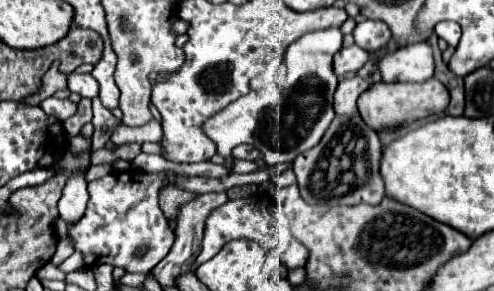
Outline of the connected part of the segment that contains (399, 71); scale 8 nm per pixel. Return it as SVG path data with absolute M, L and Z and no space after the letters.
M428 41L412 43L378 61L382 81L422 83L434 75L434 57Z

